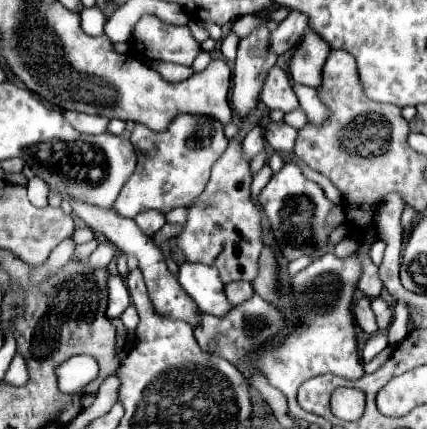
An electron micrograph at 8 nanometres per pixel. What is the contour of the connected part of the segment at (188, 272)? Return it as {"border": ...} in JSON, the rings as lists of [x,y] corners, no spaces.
{"border":[[[183,262],[179,266],[177,280],[183,286],[183,290],[197,302],[203,314],[227,316],[227,312],[233,308],[225,296],[225,286],[219,280],[215,268],[205,264]]]}

